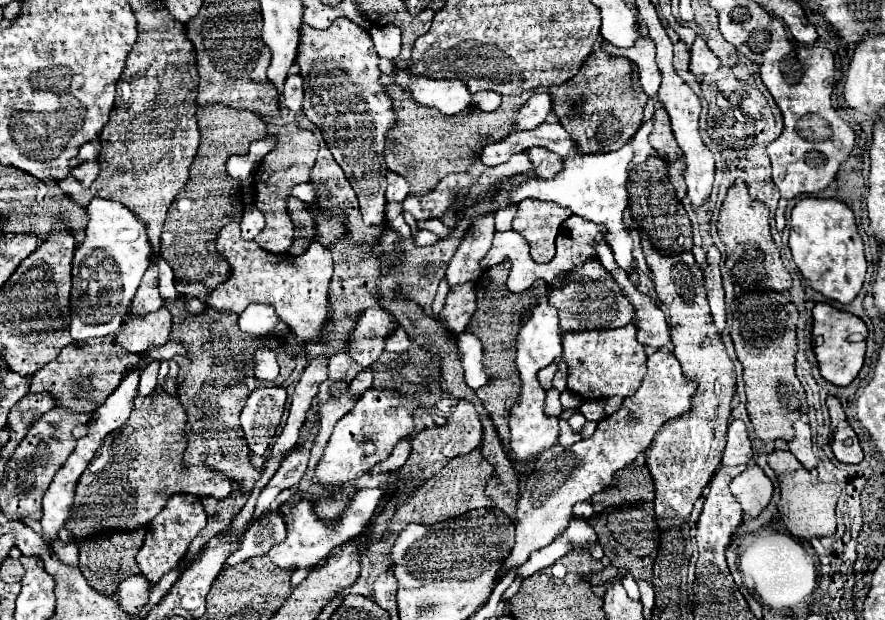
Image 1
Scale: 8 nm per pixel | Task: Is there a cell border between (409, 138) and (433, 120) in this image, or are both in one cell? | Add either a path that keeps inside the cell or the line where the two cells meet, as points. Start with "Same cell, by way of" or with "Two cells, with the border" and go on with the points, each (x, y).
Same cell, by way of (421, 133)

